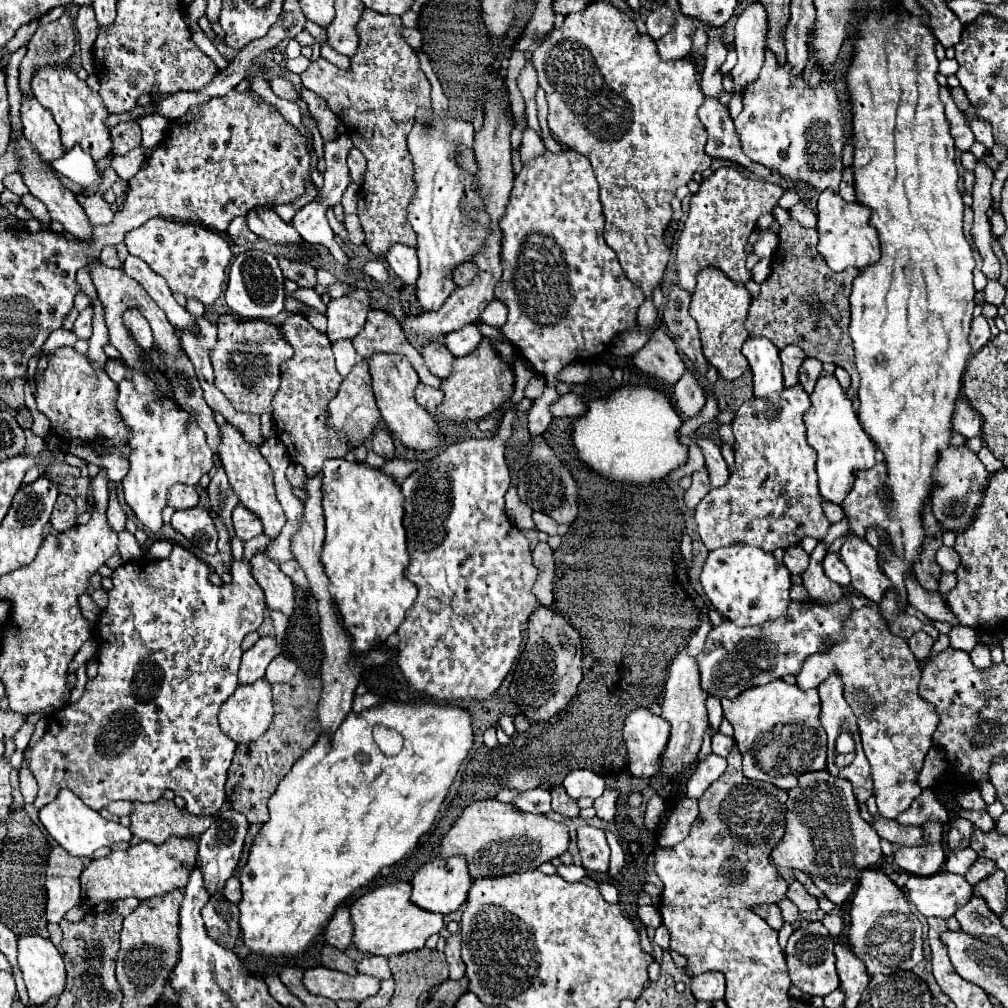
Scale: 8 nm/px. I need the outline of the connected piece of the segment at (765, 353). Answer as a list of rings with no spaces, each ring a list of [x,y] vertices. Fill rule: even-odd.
[[[750,335],[742,345],[742,355],[750,363],[754,375],[754,395],[758,399],[764,399],[770,393],[778,393],[784,389],[778,347],[770,339]]]

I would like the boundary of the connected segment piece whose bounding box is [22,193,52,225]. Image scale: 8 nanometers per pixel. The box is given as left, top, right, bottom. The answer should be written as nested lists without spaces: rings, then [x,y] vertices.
[[[24,195],[22,197],[22,205],[34,215],[34,219],[38,219],[42,225],[48,225],[52,219],[50,219],[50,213],[48,213],[48,209],[46,209],[46,205],[40,201],[40,199],[36,199],[34,195]]]

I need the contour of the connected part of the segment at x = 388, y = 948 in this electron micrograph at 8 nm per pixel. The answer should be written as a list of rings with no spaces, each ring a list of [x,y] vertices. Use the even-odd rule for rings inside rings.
[[[404,881],[382,885],[356,899],[350,905],[350,921],[354,925],[354,947],[362,953],[382,957],[422,949],[430,935],[440,933],[440,929],[446,927],[444,915],[426,913],[420,907],[414,907],[414,903],[410,903],[410,883]]]

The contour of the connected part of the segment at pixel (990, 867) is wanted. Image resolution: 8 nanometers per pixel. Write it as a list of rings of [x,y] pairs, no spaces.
[[[978,857],[972,865],[970,865],[970,869],[966,871],[966,879],[970,881],[970,885],[976,885],[978,881],[982,881],[986,875],[990,875],[990,873],[994,873],[998,867],[994,867],[994,863],[990,861],[990,859],[986,859],[986,857]]]

